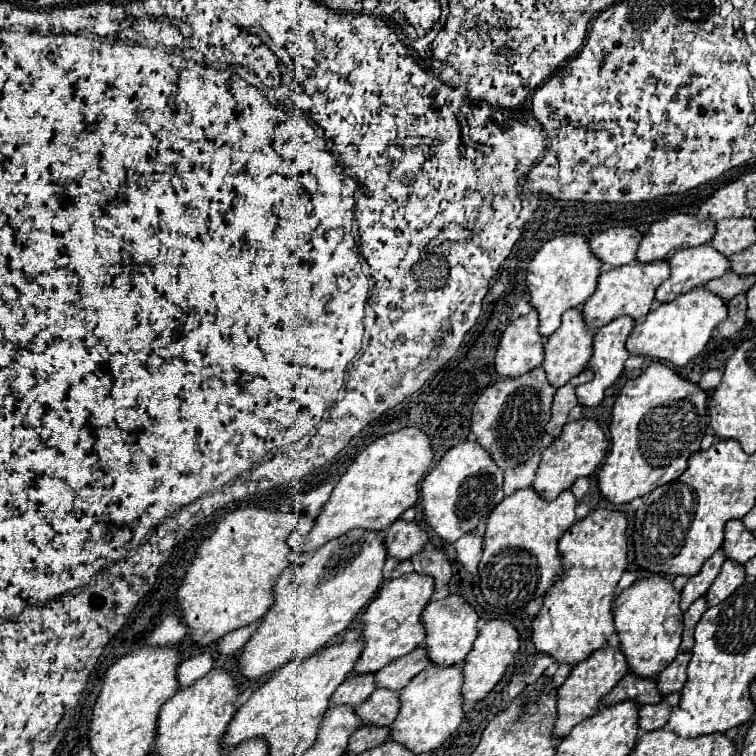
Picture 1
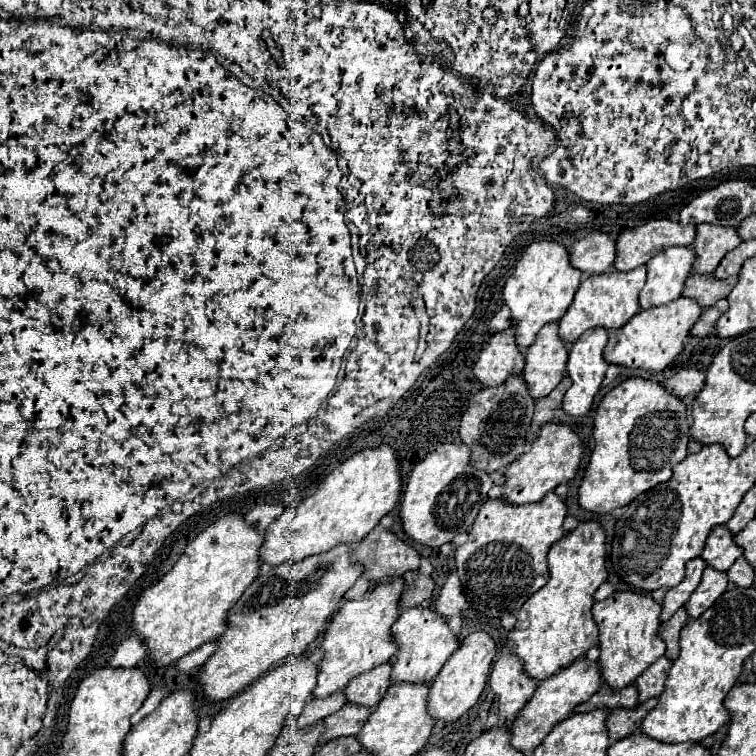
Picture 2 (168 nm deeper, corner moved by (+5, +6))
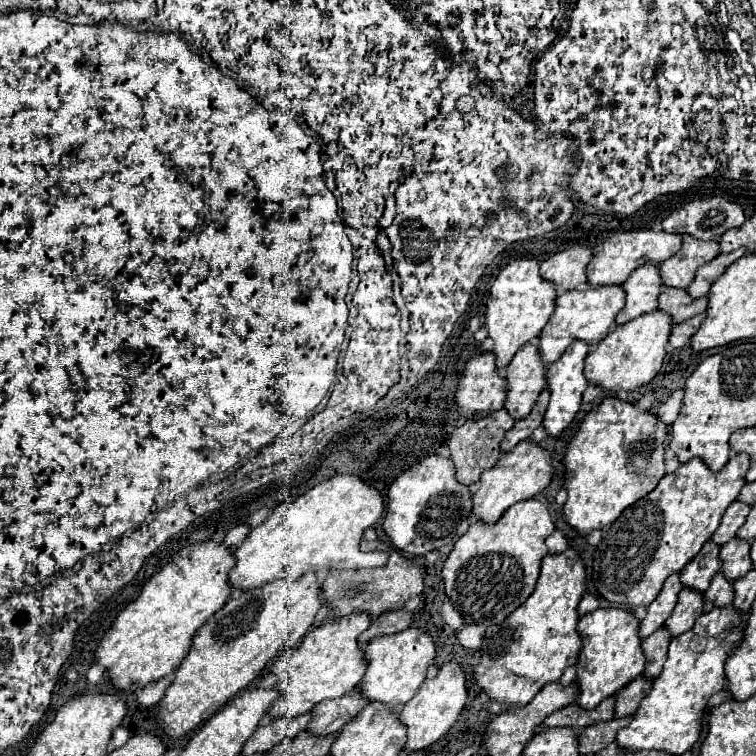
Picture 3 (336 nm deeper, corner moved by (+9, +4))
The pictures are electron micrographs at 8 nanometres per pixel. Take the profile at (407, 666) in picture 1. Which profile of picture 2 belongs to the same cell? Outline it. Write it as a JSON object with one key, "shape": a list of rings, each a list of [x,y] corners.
{"shape":[[[385,663],[349,681],[349,685],[343,689],[347,703],[373,709],[385,697],[385,691],[389,687],[389,673],[391,673],[391,665]]]}

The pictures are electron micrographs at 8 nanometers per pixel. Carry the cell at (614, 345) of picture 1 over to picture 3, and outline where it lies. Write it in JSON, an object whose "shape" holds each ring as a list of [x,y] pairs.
{"shape":[[[573,341],[567,351],[561,355],[559,361],[551,363],[547,369],[547,385],[551,389],[551,399],[549,399],[549,407],[545,411],[545,421],[543,427],[547,429],[549,435],[557,435],[561,433],[577,415],[579,407],[581,407],[581,397],[583,391],[589,387],[589,381],[585,379],[585,357],[589,353],[589,345],[585,341]]]}

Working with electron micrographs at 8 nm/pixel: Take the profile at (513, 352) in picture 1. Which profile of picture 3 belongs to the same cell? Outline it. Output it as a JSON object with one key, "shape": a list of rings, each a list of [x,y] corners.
{"shape":[[[477,351],[465,365],[455,401],[463,417],[479,411],[501,409],[507,397],[507,381],[499,375],[493,351]]]}

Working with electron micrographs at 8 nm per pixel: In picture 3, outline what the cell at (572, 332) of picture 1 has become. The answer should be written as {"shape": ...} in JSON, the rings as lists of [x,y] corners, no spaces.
{"shape":[[[527,343],[517,351],[513,361],[507,365],[507,383],[509,395],[505,401],[505,409],[515,417],[523,419],[531,413],[537,397],[547,387],[547,365],[541,359],[539,347]]]}

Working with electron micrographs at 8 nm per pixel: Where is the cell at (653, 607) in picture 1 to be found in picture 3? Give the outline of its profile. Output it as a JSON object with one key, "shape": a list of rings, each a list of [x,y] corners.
{"shape":[[[609,607],[595,609],[579,619],[579,635],[583,639],[583,651],[577,661],[577,683],[579,683],[579,705],[585,709],[597,707],[605,697],[615,695],[629,681],[639,677],[645,669],[645,653],[641,649],[639,619],[625,609]]]}

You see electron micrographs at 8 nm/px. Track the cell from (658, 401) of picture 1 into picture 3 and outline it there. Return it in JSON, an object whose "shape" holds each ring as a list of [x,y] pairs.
{"shape":[[[605,397],[593,411],[587,413],[579,431],[567,447],[565,467],[569,473],[565,485],[569,487],[569,497],[563,507],[567,523],[575,527],[581,535],[589,535],[593,529],[601,529],[613,523],[623,509],[653,491],[665,475],[663,459],[669,439],[669,425],[665,425],[653,411],[643,411],[635,403],[621,401],[619,397]]]}

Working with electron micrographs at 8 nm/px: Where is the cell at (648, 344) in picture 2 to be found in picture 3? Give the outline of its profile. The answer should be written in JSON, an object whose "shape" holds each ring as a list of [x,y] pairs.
{"shape":[[[655,309],[651,313],[639,315],[637,319],[617,325],[603,341],[591,347],[585,359],[585,377],[589,383],[601,385],[607,391],[631,391],[637,385],[649,383],[661,369],[661,363],[667,355],[667,343],[673,329],[673,319],[669,313]]]}

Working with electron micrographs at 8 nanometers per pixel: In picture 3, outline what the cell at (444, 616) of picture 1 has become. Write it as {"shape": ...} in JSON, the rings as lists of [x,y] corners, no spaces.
{"shape":[[[409,627],[405,631],[393,635],[375,637],[365,647],[365,657],[369,661],[367,673],[361,679],[361,689],[369,697],[369,701],[381,701],[389,707],[405,705],[427,679],[427,669],[435,659],[435,643],[429,631],[419,627]]]}

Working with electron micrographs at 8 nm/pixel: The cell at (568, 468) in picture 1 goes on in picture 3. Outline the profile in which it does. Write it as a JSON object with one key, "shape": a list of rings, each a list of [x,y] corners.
{"shape":[[[525,439],[513,451],[505,453],[493,469],[489,469],[481,475],[481,479],[479,479],[481,487],[473,495],[473,513],[485,523],[487,521],[495,523],[505,513],[505,509],[509,509],[517,501],[525,501],[525,499],[535,497],[551,483],[551,479],[553,479],[551,453],[547,449],[543,449],[541,445],[533,443],[531,439]]]}

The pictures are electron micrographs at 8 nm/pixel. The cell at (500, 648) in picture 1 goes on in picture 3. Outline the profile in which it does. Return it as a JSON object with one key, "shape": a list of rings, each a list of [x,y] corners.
{"shape":[[[449,661],[443,663],[441,669],[437,671],[437,675],[433,679],[427,679],[417,695],[403,705],[399,719],[403,719],[403,723],[407,725],[407,743],[405,747],[415,751],[421,747],[427,747],[431,743],[435,743],[437,739],[441,739],[451,727],[453,723],[459,719],[461,711],[465,709],[465,703],[469,699],[469,687],[467,687],[467,675],[465,669],[459,661]]]}

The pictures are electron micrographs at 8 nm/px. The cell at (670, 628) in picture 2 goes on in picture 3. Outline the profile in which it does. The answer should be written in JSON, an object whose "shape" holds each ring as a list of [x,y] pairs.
{"shape":[[[661,627],[659,631],[655,631],[653,635],[643,639],[643,651],[647,655],[647,665],[645,665],[645,675],[649,679],[659,677],[659,673],[663,671],[665,659],[667,659],[667,647],[671,643],[671,633]]]}

